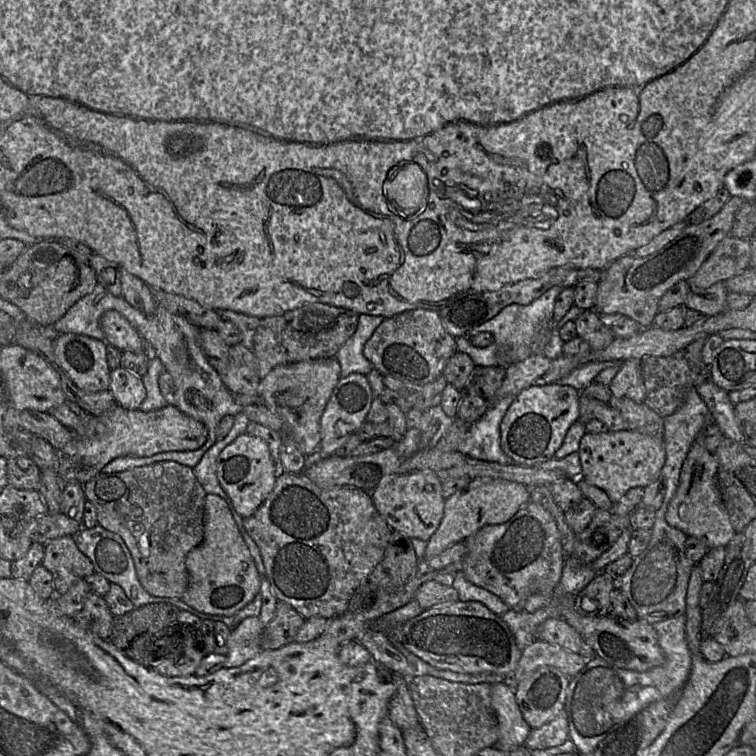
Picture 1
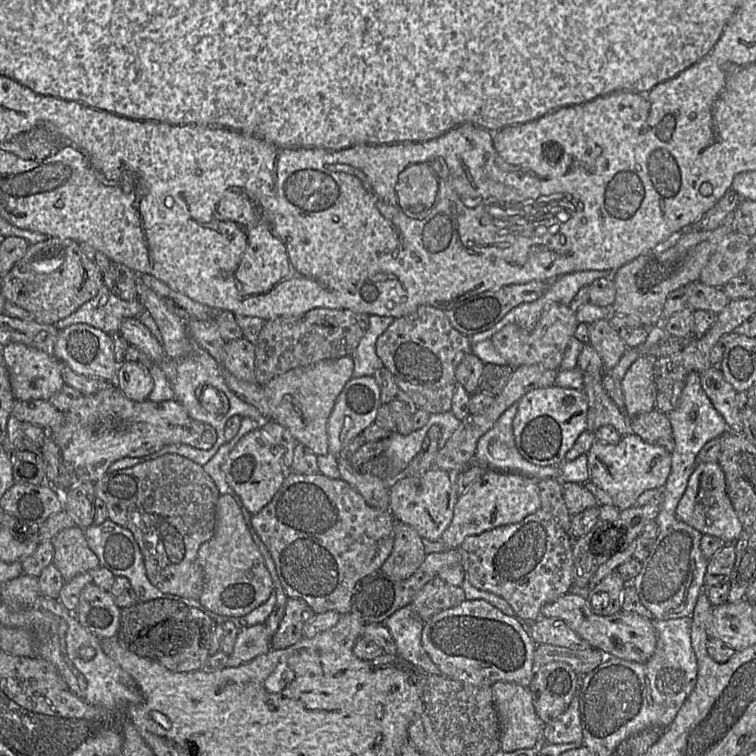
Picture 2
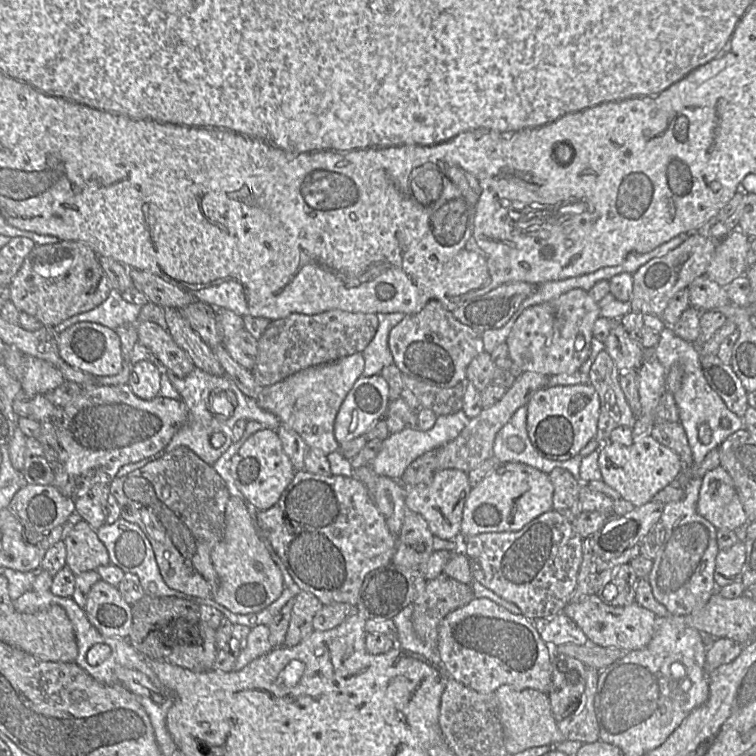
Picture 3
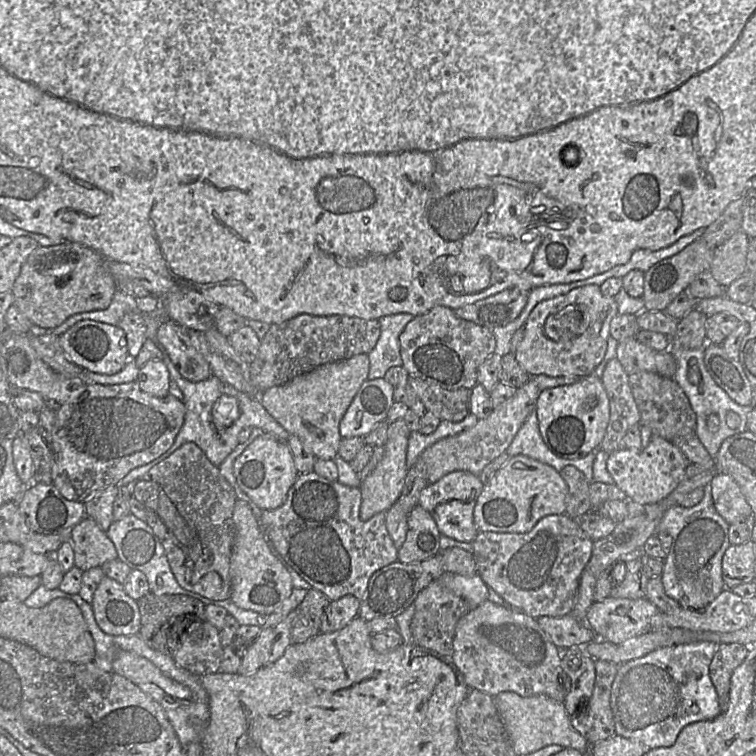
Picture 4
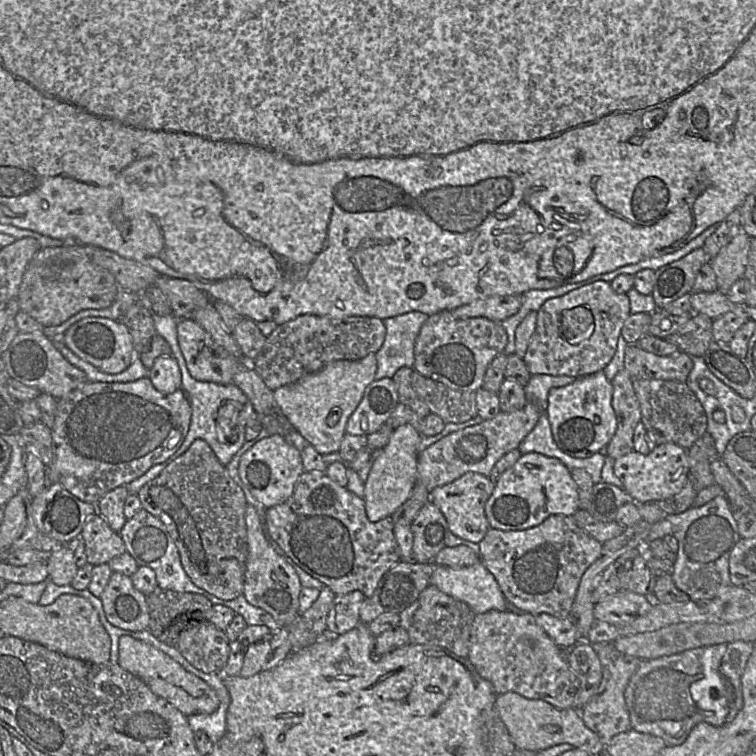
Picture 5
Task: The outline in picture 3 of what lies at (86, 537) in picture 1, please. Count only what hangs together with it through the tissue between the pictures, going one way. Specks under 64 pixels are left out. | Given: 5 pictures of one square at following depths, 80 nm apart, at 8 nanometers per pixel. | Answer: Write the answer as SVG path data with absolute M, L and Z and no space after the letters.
M119 518L111 524L106 523L98 528L96 534L108 551L109 563L122 569L124 573L137 575L144 594L149 596L175 596L183 599L192 596L174 590L164 582L155 559L152 545L137 524Z

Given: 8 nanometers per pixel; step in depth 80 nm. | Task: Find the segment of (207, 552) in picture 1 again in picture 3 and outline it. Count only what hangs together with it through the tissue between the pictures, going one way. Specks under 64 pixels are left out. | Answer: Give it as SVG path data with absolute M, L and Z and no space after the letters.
M230 496L227 502L224 534L211 552L211 561L219 578L219 587L212 599L233 613L260 612L284 591L281 570L260 540L245 503L238 497Z

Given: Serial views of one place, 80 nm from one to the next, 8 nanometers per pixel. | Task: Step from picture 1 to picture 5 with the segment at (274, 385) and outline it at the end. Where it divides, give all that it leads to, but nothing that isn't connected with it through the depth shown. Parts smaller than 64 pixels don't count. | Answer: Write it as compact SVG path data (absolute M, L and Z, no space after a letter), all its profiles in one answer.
M368 354L359 360L338 360L296 382L273 391L274 399L289 422L322 456L339 452L349 417L359 405L365 388L375 380L377 360Z

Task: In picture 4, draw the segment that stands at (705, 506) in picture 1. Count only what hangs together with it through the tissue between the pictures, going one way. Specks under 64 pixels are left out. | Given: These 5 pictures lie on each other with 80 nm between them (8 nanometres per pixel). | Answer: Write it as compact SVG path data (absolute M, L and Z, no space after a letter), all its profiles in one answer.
M715 473L710 481L716 511L731 525L752 517L752 509L739 485L725 473Z

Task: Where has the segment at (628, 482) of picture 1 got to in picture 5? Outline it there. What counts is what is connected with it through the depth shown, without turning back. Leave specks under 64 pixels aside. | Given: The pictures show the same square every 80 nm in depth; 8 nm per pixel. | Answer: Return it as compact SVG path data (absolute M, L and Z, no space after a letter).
M665 443L655 445L647 454L632 451L616 458L613 470L622 481L624 490L636 503L669 499L679 493L689 479L690 463L687 450L673 443Z

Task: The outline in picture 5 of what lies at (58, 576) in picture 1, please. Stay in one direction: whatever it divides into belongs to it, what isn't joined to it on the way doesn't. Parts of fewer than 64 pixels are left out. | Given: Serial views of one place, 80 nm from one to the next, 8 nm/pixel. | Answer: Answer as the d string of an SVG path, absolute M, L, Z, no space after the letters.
M98 514L87 520L80 537L84 541L88 564L95 566L108 563L116 556L126 553L125 544L119 533Z

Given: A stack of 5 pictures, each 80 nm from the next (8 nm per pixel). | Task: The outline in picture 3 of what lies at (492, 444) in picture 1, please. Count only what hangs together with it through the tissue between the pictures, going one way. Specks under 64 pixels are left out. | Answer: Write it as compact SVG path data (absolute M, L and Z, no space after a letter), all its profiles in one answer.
M520 407L511 419L499 430L495 437L493 456L500 463L519 462L532 466L547 474L556 468L570 471L579 478L582 457L573 457L567 461L550 460L542 457L529 441L526 429L527 408Z

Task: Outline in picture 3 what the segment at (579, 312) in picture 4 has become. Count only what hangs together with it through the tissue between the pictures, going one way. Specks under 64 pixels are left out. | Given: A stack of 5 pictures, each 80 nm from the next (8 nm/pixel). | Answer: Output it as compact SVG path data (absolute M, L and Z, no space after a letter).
M574 289L561 296L526 309L515 321L505 344L508 357L521 371L532 371L547 376L573 374L589 358L593 328L601 317L598 303L588 291Z

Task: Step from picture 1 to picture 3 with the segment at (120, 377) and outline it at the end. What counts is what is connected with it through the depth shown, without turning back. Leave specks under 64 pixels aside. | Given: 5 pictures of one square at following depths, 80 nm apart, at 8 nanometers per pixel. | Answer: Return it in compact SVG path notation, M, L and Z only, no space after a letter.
M140 361L132 366L127 384L137 397L151 400L160 392L160 371L155 364L149 361Z

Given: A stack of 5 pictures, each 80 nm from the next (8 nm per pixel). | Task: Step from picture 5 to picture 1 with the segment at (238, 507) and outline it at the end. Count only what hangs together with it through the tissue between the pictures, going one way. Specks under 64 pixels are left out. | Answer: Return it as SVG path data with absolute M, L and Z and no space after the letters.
M163 461L116 473L100 472L82 484L85 497L95 506L98 525L118 534L129 549L136 574L152 596L181 598L188 587L186 557L204 535L204 502L207 496L193 468L174 461Z

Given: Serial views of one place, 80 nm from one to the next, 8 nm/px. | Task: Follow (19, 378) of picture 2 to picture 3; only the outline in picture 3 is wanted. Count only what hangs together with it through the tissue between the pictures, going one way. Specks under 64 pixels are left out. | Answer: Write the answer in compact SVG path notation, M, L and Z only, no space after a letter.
M25 355L21 390L29 395L45 395L65 381L62 373L45 360Z

